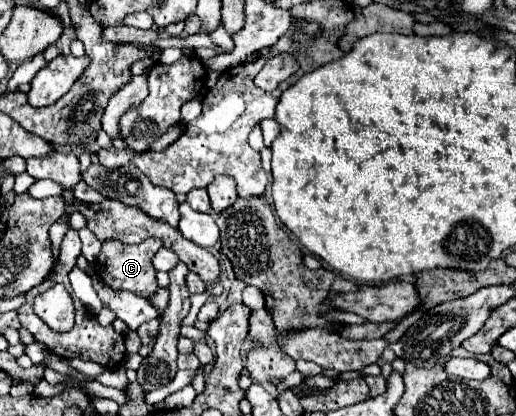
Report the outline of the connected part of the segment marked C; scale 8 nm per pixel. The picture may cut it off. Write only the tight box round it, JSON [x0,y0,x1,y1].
[96,238,162,298]

